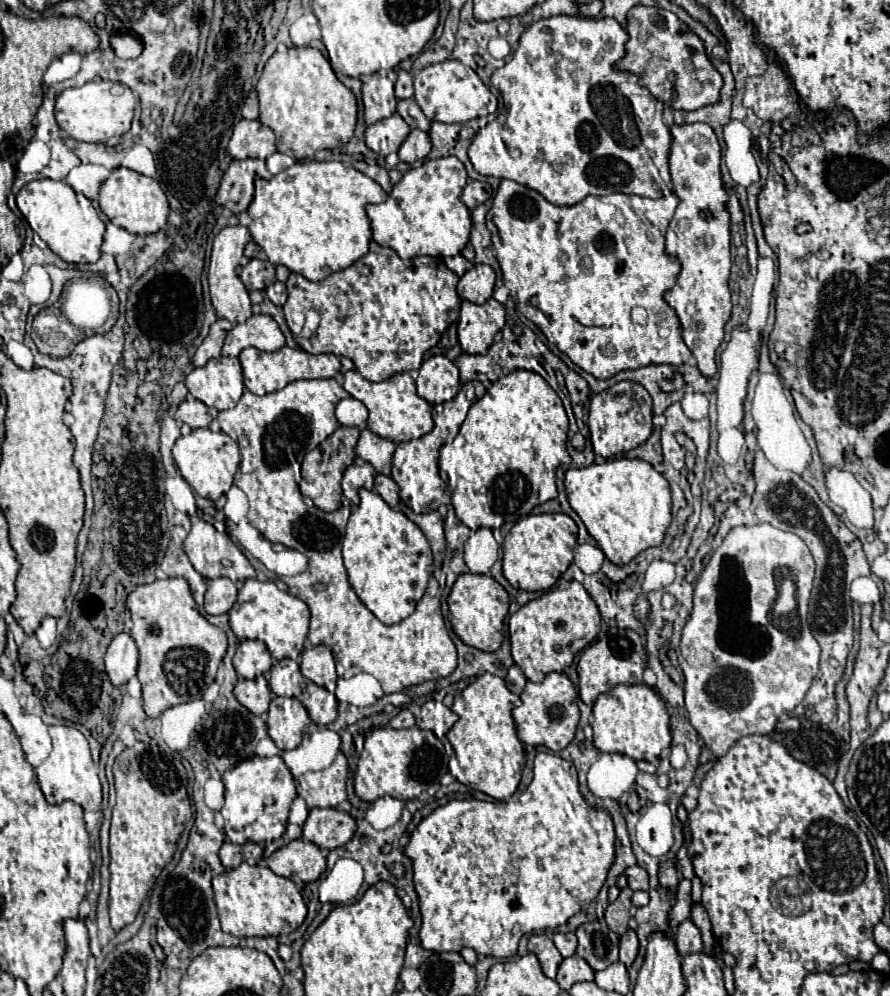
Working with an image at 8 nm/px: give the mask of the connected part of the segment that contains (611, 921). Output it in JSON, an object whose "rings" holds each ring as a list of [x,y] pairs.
{"rings":[[[624,887],[624,889],[620,891],[618,899],[606,907],[606,913],[604,913],[604,915],[606,915],[606,923],[608,923],[608,927],[610,927],[614,933],[618,933],[618,935],[626,933],[626,929],[628,929],[630,907],[632,907],[632,901],[630,901],[632,893],[634,893],[634,891],[632,891],[630,887]]]}

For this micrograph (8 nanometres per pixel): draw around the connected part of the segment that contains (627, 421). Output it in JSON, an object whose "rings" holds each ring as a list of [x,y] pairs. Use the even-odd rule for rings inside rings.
{"rings":[[[620,381],[614,387],[592,397],[588,427],[596,455],[608,459],[624,451],[630,451],[642,445],[652,433],[652,397],[636,381]],[[638,415],[644,417],[644,425],[638,423]]]}

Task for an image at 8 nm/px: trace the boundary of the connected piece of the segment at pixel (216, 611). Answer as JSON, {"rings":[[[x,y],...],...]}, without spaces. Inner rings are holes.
{"rings":[[[218,577],[208,583],[204,609],[208,615],[222,615],[232,609],[236,603],[236,585],[228,577]]]}

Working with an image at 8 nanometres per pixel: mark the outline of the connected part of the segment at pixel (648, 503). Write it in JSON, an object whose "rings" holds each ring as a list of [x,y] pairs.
{"rings":[[[608,459],[588,467],[568,469],[564,485],[570,507],[580,515],[588,533],[612,563],[626,565],[640,551],[662,543],[672,519],[670,487],[644,459]]]}

